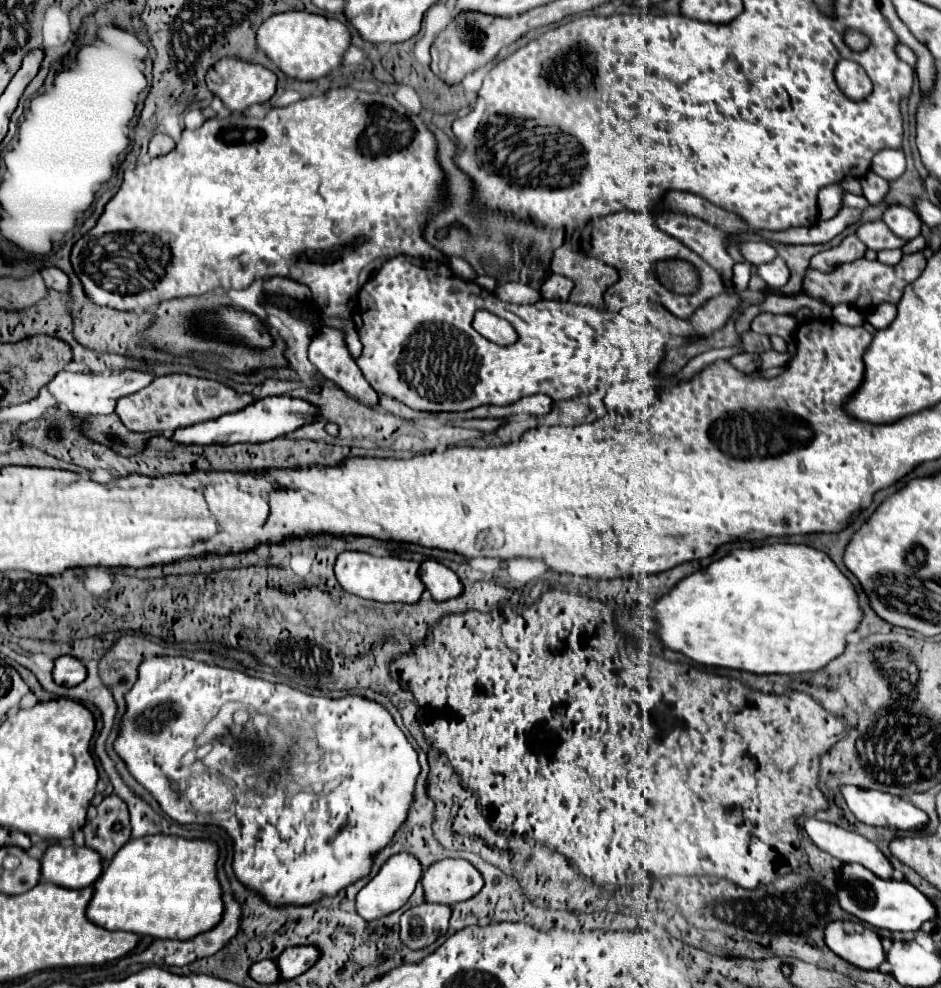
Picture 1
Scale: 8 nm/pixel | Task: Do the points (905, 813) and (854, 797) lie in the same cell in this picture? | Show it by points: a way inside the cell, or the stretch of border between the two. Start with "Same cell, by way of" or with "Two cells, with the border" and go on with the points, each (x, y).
Same cell, by way of (875, 811)

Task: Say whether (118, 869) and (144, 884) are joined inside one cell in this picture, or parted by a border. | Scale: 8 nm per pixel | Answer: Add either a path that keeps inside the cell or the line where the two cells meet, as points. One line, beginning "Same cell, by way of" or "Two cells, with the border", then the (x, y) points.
Same cell, by way of (118, 870)

